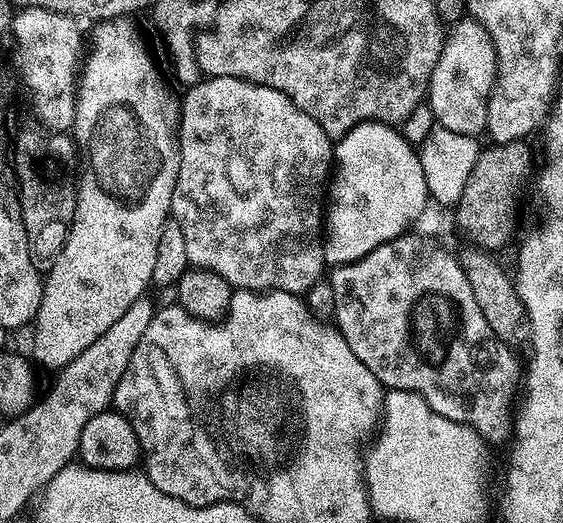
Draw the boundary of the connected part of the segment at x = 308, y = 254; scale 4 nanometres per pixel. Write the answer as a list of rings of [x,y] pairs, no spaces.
[[[212,76],[184,92],[177,129],[179,173],[170,219],[185,238],[190,267],[219,274],[235,290],[305,294],[325,276],[325,193],[333,172],[332,141],[288,96],[264,84]]]

